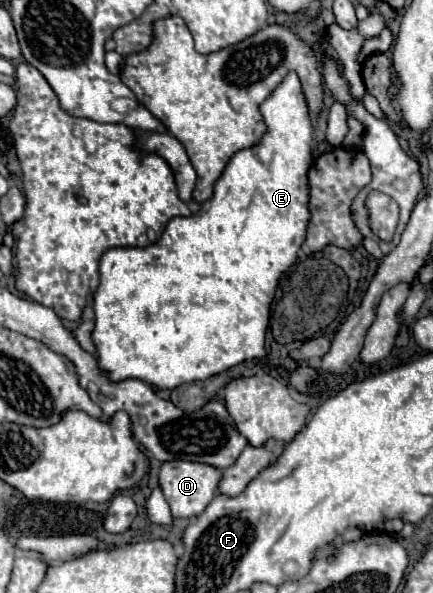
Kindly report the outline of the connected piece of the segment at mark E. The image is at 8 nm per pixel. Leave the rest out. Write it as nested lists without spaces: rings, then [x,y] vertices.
[[[290,71],[282,83],[272,91],[272,95],[260,105],[260,113],[264,117],[266,123],[266,133],[262,135],[262,139],[248,149],[238,151],[226,165],[224,173],[220,175],[220,179],[214,185],[214,195],[212,199],[208,199],[206,203],[200,205],[198,213],[190,215],[190,217],[174,217],[166,231],[162,233],[160,241],[144,247],[144,249],[132,249],[132,247],[116,247],[116,249],[108,249],[102,259],[100,259],[100,287],[94,295],[94,313],[96,313],[96,327],[92,333],[94,345],[98,347],[98,363],[100,367],[104,367],[110,373],[112,381],[122,381],[128,377],[140,379],[148,385],[154,385],[158,389],[174,389],[182,383],[190,383],[190,381],[204,381],[212,375],[218,375],[226,369],[232,369],[244,361],[252,361],[252,359],[262,359],[266,357],[266,349],[264,349],[264,339],[266,339],[266,329],[268,329],[268,321],[270,321],[270,305],[272,299],[276,295],[276,287],[280,277],[296,263],[298,257],[298,249],[302,247],[304,239],[306,239],[306,227],[310,221],[310,209],[308,209],[308,201],[310,201],[310,187],[308,187],[308,169],[312,163],[312,117],[310,117],[310,109],[306,103],[306,97],[302,93],[302,85],[300,79],[294,71]]]

